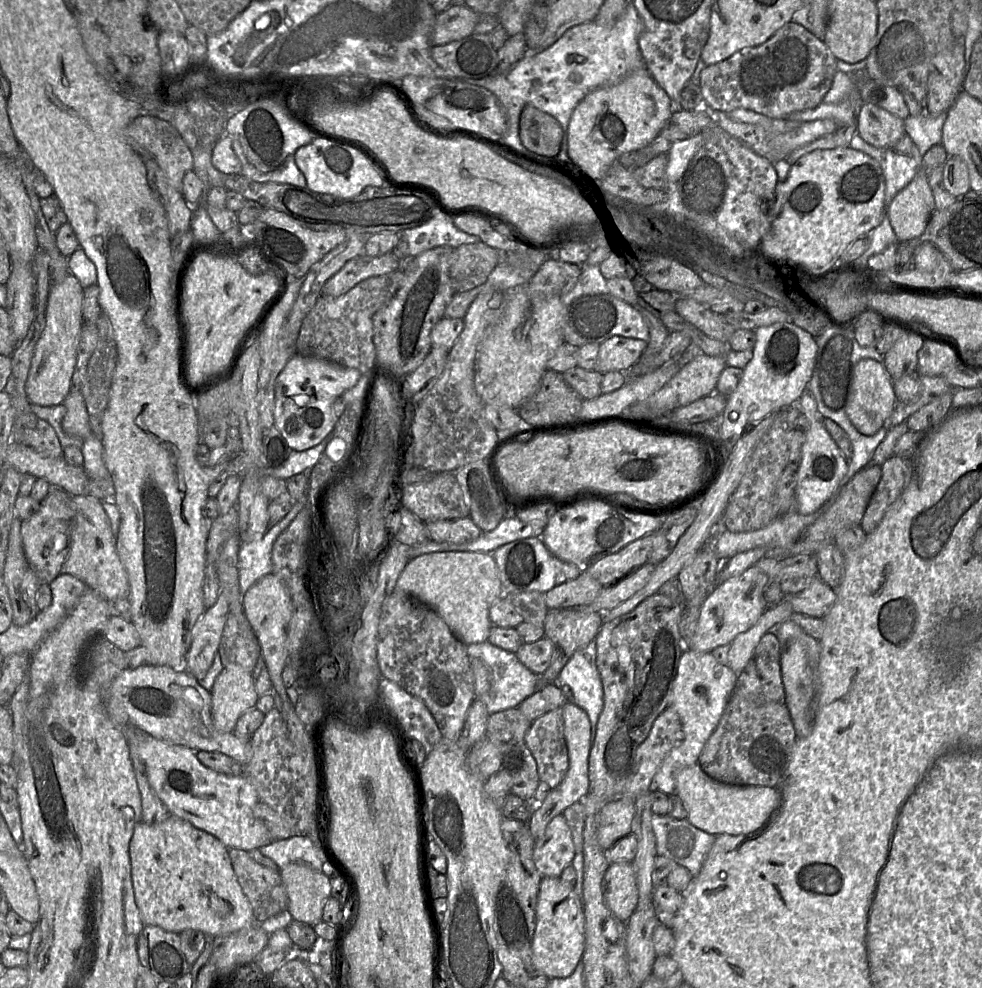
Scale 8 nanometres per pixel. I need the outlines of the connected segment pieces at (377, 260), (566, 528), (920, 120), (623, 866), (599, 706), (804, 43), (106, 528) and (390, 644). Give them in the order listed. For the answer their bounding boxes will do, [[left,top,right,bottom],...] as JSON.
[[321,252,399,297],[541,502,663,568],[904,109,948,156],[604,862,639,923],[556,640,604,740],[699,22,838,119],[60,495,130,600],[377,586,475,741]]

